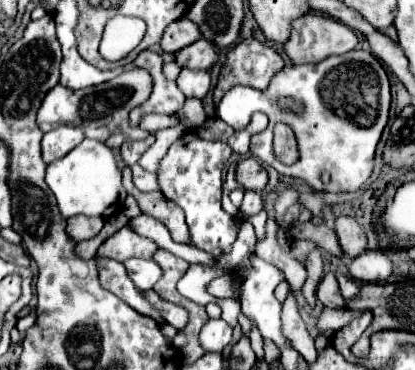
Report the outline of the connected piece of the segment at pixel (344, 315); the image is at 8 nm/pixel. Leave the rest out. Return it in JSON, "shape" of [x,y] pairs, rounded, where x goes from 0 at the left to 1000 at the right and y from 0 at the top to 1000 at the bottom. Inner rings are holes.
{"shape":[[[778,832],[773,854],[764,859],[764,897],[788,897],[802,892],[812,897],[817,886],[827,886],[851,854],[865,854],[865,843],[846,843],[831,832]]]}

